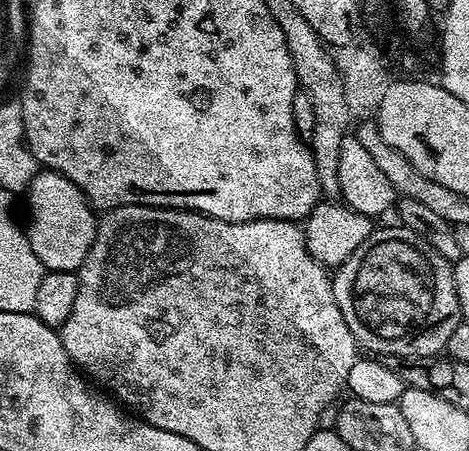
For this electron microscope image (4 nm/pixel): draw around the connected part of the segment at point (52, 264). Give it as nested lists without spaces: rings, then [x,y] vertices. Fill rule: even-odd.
[[[46,169],[40,170],[31,179],[25,198],[25,230],[29,245],[33,245],[33,253],[37,253],[37,261],[41,261],[47,271],[76,272],[88,255],[95,236],[97,217],[90,203],[66,177]]]

